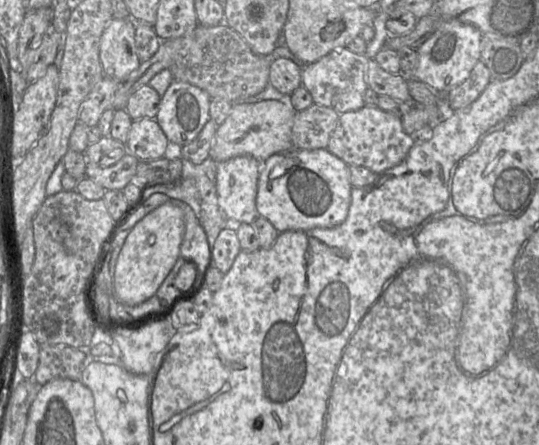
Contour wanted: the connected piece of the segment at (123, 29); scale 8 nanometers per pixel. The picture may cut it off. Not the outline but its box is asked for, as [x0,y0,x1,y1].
[99,18,139,82]

